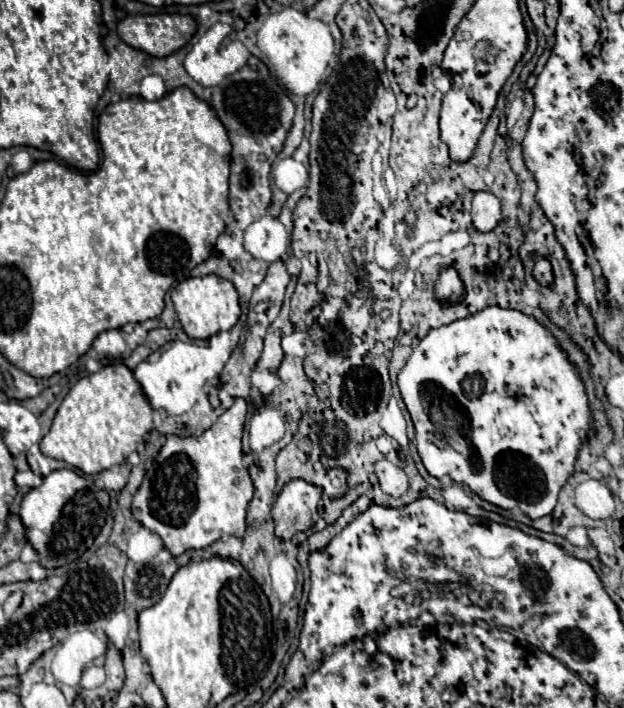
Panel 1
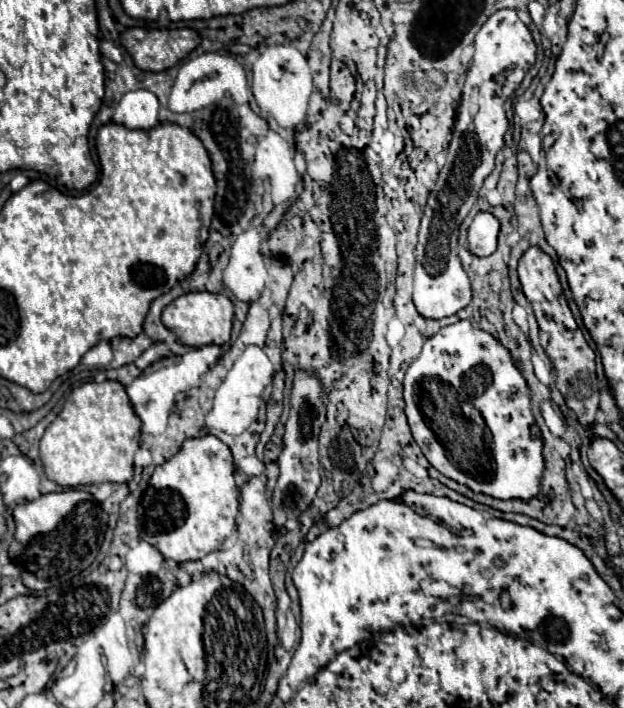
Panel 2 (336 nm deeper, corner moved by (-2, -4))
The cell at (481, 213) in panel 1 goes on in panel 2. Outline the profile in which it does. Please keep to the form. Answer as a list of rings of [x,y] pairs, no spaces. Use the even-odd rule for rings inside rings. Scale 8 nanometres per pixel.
[[[479,212],[469,226],[469,250],[471,254],[483,258],[497,250],[499,220],[491,212]]]

